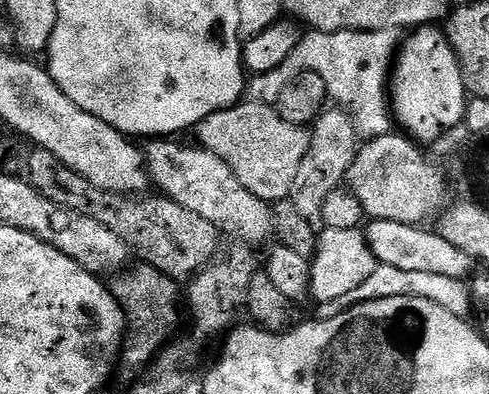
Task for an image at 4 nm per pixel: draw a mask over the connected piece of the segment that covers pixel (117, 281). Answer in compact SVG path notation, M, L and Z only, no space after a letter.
M133 264L128 268L112 275L108 283L109 291L120 304L121 311L125 314L125 341L119 351L119 370L125 374L137 376L148 366L149 361L164 348L166 342L174 337L173 329L177 326L177 305L183 302L183 290L174 279L168 278L163 272L159 272L153 266Z

